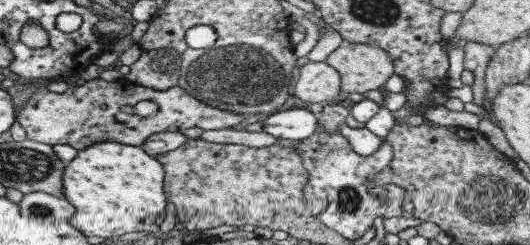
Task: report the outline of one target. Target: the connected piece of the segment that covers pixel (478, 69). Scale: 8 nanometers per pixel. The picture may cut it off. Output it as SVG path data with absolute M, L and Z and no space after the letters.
M468 42L464 47L464 70L474 73L474 84L471 86L474 94L474 104L482 106L486 93L486 68L496 54L496 48L490 44Z

